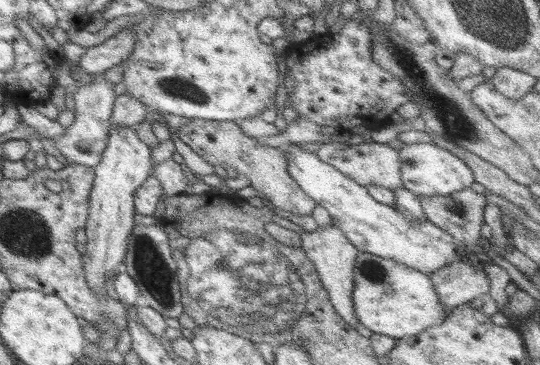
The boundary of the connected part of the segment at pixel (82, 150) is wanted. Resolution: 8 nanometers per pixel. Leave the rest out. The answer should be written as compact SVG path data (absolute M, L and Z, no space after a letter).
M93 74L94 79L79 85L73 93L73 122L64 128L63 136L51 138L53 149L66 159L66 164L79 164L81 166L94 168L100 160L101 154L105 149L107 134L109 132L111 112L115 94L111 88L113 84L107 83L102 74Z

